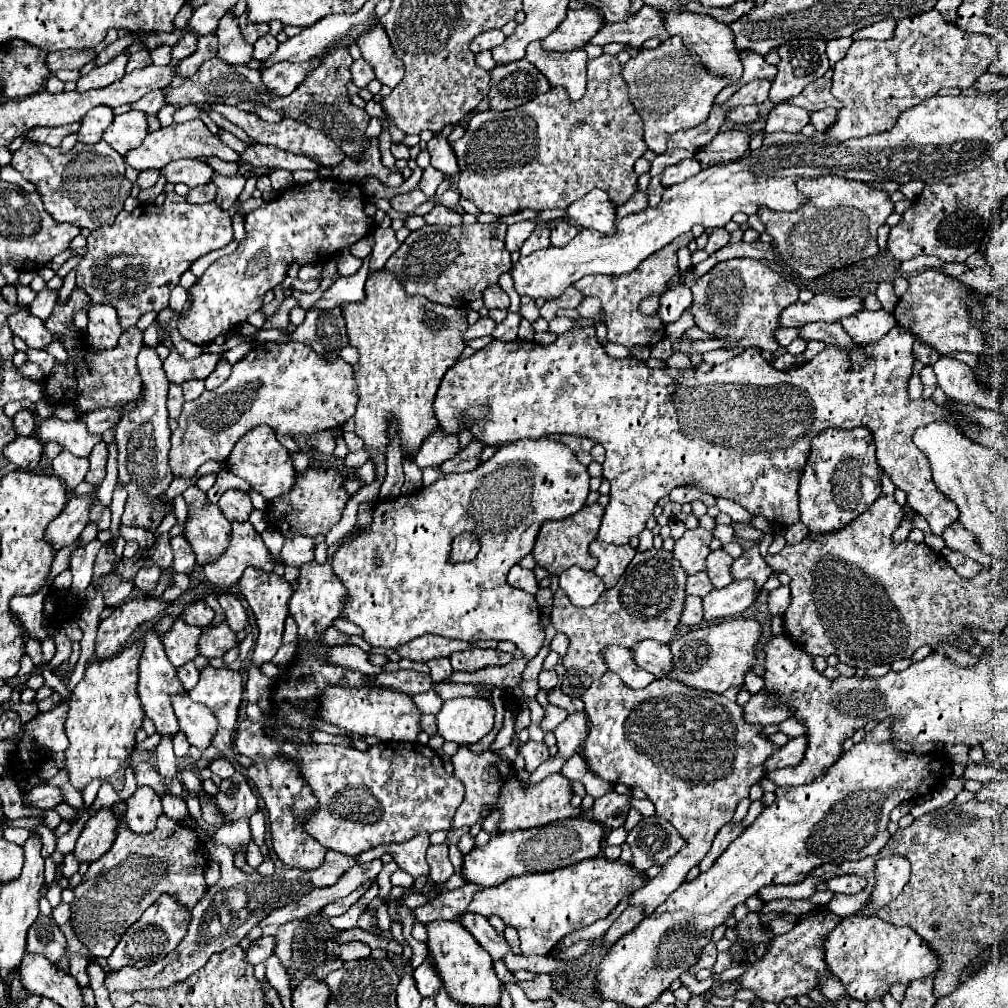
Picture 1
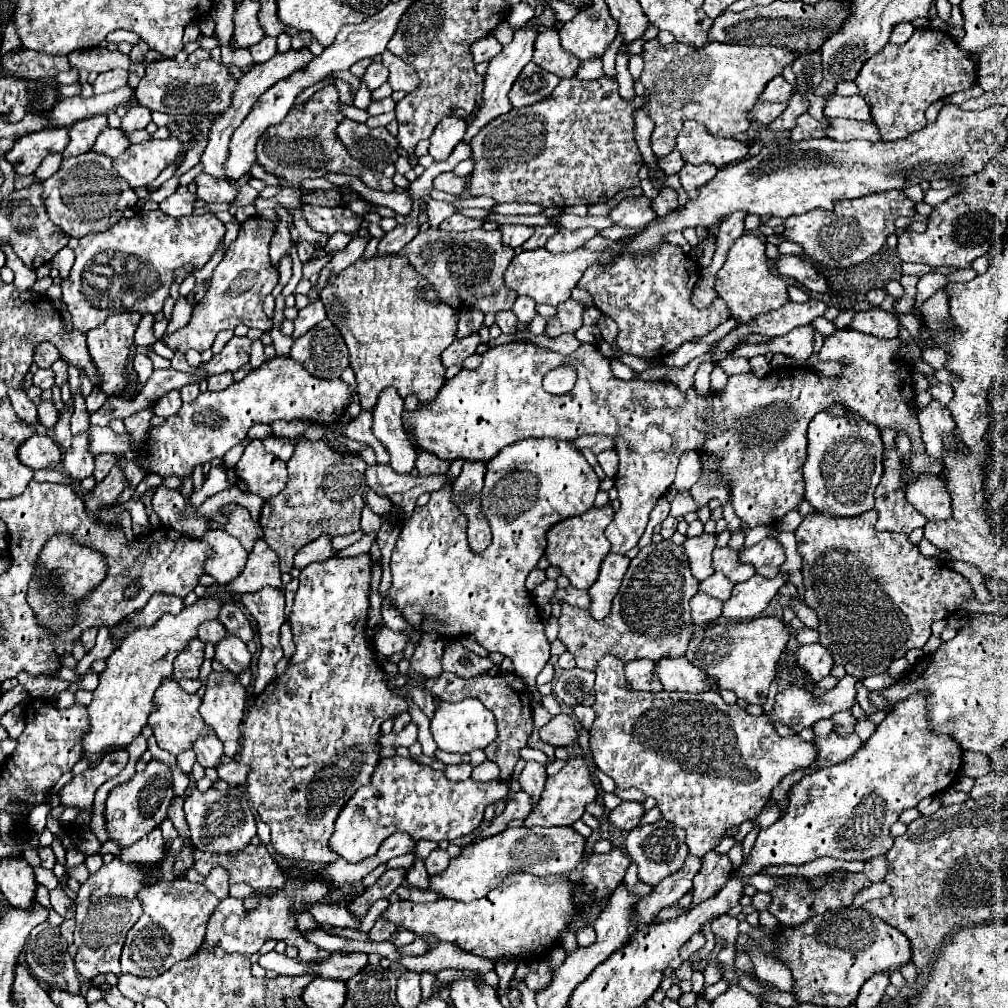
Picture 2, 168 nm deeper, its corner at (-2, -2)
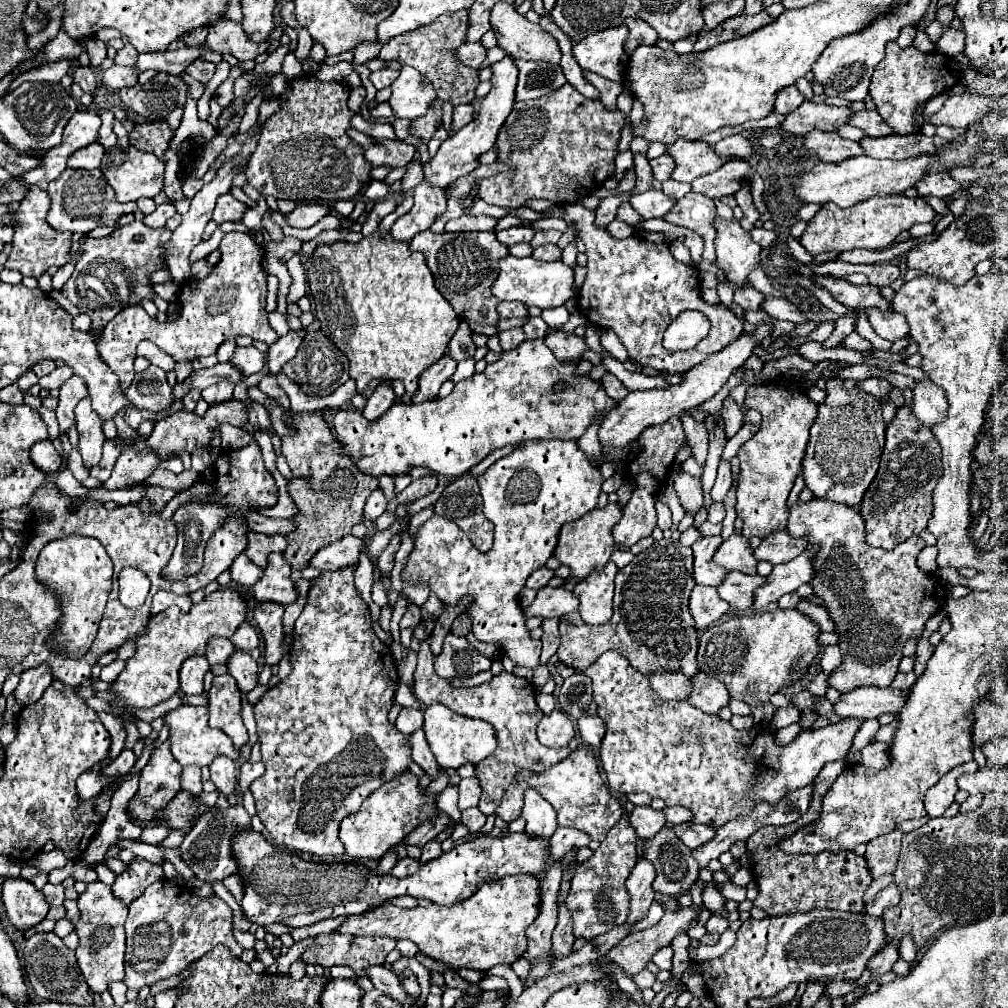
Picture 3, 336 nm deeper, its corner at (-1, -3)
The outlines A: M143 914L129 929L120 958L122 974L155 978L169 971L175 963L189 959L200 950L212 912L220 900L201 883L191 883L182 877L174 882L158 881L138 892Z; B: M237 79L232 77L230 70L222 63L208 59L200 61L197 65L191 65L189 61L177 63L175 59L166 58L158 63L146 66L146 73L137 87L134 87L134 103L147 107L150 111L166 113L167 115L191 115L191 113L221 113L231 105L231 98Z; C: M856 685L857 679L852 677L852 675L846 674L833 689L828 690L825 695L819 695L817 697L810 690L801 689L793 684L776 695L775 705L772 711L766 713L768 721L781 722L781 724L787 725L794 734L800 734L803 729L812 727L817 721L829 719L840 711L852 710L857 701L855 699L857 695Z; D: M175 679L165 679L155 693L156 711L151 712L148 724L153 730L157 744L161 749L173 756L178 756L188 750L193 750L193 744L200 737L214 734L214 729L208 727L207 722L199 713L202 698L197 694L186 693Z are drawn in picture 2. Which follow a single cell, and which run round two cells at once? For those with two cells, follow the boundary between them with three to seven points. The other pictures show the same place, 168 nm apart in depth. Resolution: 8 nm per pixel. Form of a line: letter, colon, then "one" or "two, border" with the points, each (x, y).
A: one
B: one
C: one
D: one

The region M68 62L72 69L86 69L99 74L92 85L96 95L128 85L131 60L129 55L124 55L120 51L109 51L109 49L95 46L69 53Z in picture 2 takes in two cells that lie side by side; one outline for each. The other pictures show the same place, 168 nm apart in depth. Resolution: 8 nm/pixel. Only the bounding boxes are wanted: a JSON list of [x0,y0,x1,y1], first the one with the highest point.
[[68,46,131,74],[92,68,128,95]]

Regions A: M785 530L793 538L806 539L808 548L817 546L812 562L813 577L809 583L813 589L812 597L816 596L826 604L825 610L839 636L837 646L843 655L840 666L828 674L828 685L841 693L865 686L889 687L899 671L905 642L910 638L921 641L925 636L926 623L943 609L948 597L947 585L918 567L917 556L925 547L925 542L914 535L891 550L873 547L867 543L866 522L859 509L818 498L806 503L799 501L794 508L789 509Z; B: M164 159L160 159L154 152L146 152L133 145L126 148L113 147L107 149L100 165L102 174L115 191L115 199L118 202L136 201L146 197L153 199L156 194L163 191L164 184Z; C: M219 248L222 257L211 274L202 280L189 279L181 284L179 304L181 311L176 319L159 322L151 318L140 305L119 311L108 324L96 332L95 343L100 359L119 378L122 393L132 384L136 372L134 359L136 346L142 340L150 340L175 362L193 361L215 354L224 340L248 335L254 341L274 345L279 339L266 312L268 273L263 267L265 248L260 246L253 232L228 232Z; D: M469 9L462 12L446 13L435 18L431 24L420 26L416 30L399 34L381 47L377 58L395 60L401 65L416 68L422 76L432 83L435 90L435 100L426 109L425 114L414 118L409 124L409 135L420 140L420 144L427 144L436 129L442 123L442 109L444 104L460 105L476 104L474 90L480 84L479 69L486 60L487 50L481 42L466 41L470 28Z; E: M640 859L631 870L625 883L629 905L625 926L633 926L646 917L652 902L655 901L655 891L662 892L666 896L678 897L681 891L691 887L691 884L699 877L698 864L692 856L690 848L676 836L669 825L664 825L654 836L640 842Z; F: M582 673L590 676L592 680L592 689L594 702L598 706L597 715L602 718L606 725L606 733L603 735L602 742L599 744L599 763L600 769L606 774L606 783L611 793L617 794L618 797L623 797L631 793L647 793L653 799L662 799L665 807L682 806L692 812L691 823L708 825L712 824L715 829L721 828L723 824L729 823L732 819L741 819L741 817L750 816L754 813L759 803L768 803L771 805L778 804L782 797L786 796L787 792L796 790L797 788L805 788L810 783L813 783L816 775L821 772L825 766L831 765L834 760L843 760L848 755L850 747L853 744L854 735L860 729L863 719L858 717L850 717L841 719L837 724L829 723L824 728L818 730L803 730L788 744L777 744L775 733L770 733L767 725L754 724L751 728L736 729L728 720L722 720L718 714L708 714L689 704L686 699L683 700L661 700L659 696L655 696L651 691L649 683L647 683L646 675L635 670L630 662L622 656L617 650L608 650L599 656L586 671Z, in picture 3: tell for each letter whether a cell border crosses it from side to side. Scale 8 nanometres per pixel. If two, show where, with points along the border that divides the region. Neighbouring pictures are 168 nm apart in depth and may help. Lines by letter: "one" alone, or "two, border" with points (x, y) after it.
A: one
B: one
C: one
D: two, border (465, 41), (456, 49), (456, 56), (465, 65), (478, 69)
E: two, border (640, 858), (646, 859), (653, 866), (655, 876), (651, 885), (654, 891)
F: one

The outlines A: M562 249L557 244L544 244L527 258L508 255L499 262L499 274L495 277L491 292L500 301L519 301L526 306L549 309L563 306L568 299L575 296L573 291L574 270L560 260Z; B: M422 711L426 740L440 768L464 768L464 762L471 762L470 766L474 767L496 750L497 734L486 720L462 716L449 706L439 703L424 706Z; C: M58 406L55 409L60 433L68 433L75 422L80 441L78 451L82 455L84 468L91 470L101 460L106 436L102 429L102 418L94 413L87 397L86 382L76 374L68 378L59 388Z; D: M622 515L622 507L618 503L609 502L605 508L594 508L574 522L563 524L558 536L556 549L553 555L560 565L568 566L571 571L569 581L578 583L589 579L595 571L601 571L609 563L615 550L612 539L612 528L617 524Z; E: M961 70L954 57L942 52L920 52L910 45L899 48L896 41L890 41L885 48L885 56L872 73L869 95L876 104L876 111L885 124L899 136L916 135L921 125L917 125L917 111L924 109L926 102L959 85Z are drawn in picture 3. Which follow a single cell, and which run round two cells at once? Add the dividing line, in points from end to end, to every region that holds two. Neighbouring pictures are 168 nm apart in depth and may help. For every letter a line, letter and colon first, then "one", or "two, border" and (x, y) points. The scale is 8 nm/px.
A: two, border (532, 255), (534, 258), (544, 261), (559, 260)
B: one
C: two, border (86, 397), (75, 406), (73, 412), (75, 421)
D: one
E: one

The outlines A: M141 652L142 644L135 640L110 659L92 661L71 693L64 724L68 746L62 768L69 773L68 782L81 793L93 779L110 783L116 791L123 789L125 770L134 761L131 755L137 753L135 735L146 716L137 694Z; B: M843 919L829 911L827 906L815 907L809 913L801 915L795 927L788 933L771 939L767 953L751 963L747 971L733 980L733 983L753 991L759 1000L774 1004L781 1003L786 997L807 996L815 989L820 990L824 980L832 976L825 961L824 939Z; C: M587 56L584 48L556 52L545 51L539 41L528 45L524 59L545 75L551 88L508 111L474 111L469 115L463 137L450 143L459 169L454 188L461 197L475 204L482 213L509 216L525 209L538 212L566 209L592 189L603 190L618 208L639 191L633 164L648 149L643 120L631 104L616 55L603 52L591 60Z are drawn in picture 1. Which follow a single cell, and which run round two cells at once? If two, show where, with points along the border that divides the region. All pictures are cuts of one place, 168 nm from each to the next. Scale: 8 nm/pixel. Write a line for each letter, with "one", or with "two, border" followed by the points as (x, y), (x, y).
A: one
B: one
C: two, border (588, 60), (585, 64), (585, 90), (579, 100), (570, 99), (559, 85), (551, 87)

